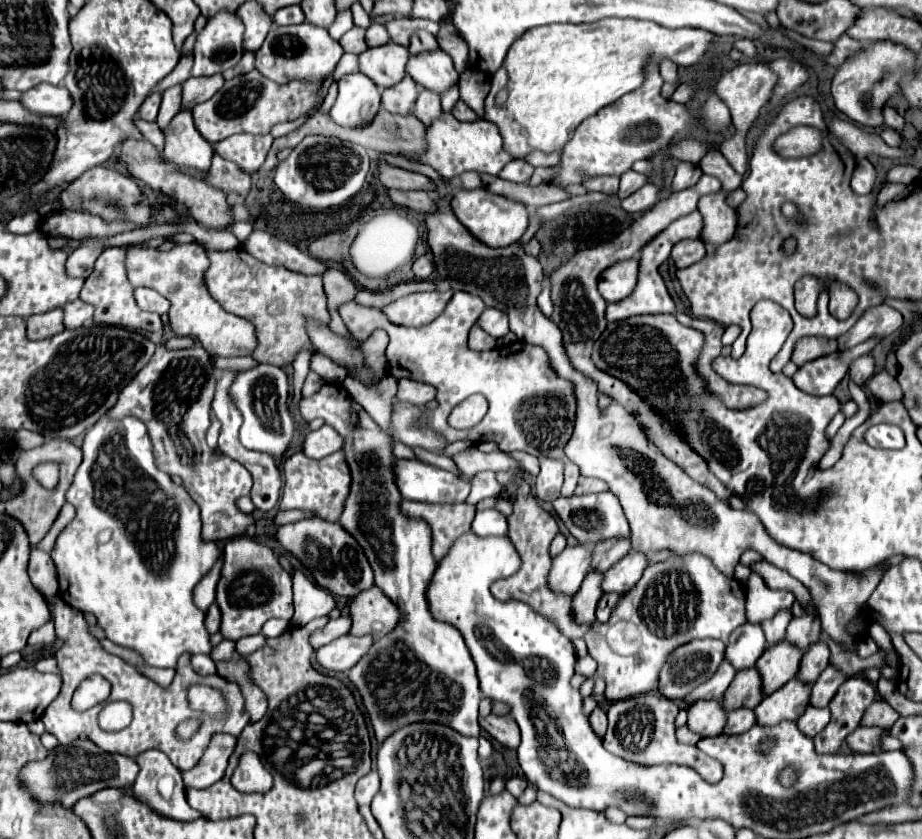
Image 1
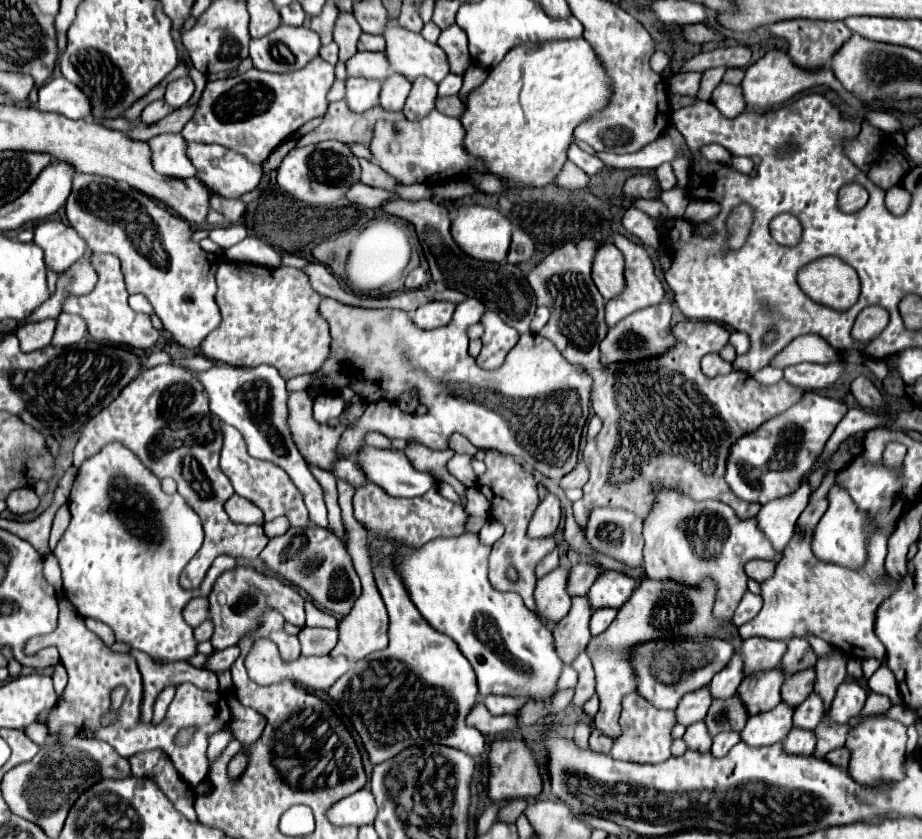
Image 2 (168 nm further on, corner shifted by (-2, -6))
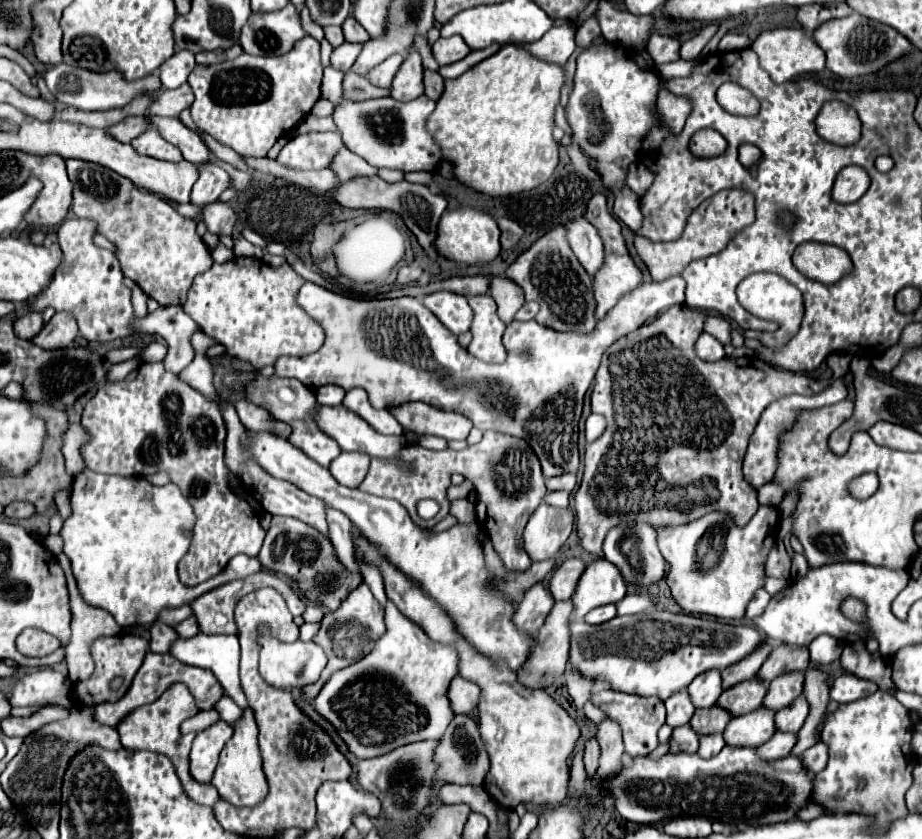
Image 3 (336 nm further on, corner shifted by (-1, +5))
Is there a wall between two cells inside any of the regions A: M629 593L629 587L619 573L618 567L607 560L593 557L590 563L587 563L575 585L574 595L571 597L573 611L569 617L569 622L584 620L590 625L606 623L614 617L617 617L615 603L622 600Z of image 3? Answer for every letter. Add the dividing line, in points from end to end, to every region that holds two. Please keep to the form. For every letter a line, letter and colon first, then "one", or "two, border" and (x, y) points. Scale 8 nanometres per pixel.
A: two, border (614, 604), (602, 604), (590, 610), (583, 619)

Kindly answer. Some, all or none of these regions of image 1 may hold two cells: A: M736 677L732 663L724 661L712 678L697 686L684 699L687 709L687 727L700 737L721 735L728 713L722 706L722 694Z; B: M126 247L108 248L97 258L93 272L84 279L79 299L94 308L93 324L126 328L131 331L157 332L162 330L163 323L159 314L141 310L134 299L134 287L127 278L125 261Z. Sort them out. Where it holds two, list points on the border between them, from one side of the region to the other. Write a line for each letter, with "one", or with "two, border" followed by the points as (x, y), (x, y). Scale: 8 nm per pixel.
A: two, border (721, 699), (701, 699), (695, 701), (690, 707)
B: one

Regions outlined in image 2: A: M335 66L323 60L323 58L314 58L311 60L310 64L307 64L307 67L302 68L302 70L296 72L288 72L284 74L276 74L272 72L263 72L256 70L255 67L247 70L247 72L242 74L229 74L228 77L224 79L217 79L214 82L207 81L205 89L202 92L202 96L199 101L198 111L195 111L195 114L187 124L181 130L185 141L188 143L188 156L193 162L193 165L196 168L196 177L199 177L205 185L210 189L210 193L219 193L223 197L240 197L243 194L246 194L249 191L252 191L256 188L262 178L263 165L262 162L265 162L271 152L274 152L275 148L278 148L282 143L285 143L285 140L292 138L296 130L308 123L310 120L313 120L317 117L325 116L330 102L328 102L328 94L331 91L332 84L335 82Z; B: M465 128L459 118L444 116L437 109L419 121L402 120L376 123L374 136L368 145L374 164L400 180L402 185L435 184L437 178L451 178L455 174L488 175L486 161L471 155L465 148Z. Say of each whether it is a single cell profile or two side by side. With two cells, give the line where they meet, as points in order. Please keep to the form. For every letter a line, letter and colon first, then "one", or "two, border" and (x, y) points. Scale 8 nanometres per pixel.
A: two, border (188, 143), (220, 144), (242, 152), (256, 163), (261, 163)
B: one

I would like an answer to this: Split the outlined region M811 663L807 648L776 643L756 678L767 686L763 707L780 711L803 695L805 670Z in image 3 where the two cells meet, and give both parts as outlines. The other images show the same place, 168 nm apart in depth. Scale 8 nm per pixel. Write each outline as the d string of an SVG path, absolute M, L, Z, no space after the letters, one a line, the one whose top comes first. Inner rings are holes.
M776 643L768 654L766 662L760 667L756 678L766 685L783 673L805 672L811 663L807 648L795 648L787 644Z
M802 671L778 675L766 685L767 691L762 701L763 707L775 712L788 707L796 698L803 695L804 681L805 672Z

